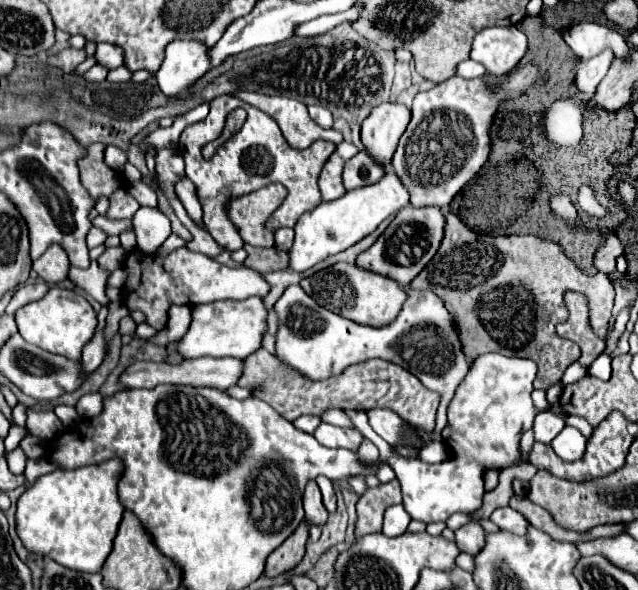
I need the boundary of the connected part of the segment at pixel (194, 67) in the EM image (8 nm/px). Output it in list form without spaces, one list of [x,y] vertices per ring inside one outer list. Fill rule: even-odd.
[[[174,40],[164,50],[164,62],[156,72],[166,96],[186,96],[188,86],[210,70],[208,46],[200,40]]]

